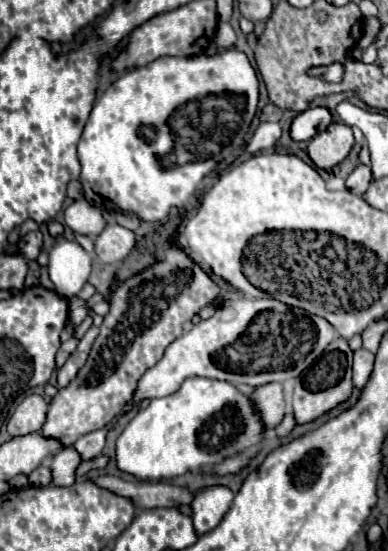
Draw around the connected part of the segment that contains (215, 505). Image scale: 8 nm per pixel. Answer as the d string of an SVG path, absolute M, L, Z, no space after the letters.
M210 487L210 489L198 491L192 503L192 509L194 509L192 519L194 519L196 533L204 535L212 531L228 513L232 499L234 499L234 493L226 487Z

